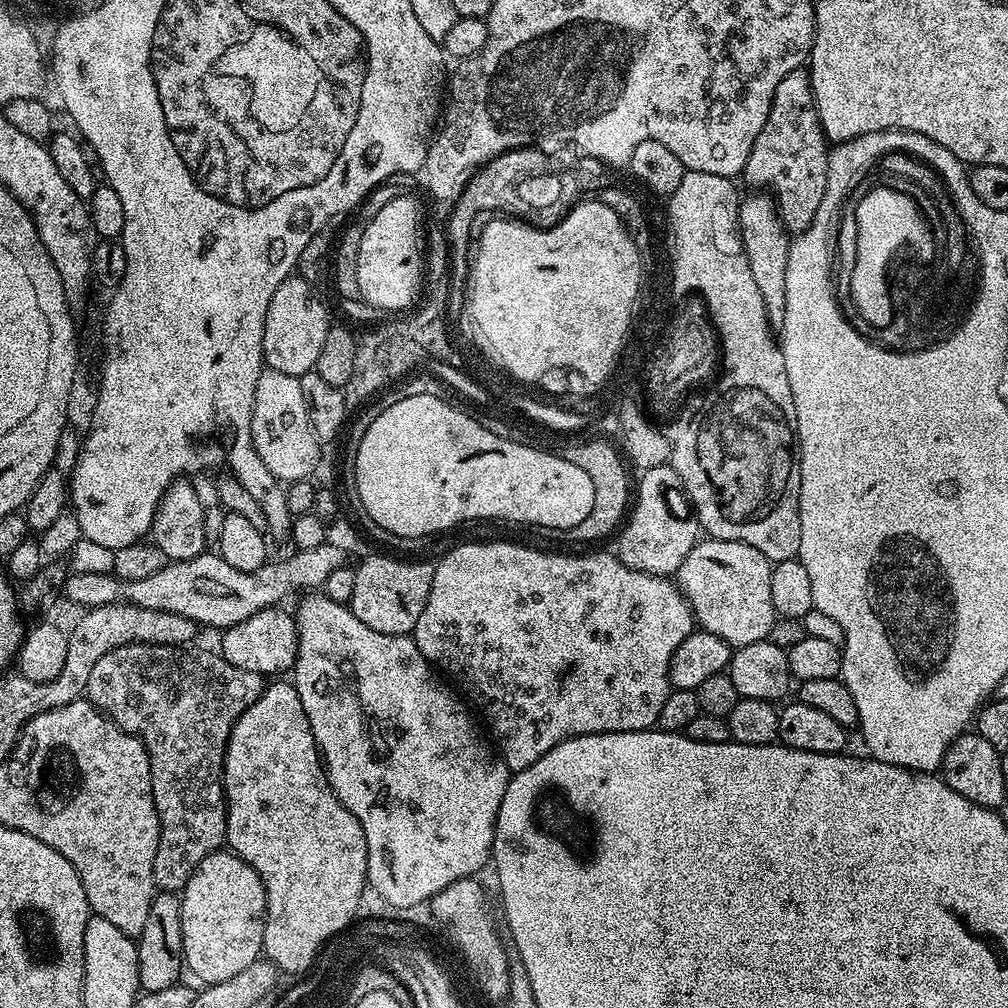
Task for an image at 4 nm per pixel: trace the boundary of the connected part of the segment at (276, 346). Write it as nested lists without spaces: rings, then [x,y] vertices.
[[[299,274],[287,276],[282,286],[274,290],[274,298],[270,298],[270,310],[266,310],[266,326],[262,338],[267,367],[281,374],[299,377],[315,369],[330,327],[328,308],[315,294],[314,288]]]

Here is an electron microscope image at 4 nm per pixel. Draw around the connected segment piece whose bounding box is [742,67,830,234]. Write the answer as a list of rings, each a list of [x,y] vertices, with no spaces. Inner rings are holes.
[[[807,67],[795,68],[778,82],[778,90],[774,90],[774,102],[770,106],[770,114],[766,118],[766,126],[758,134],[754,142],[754,150],[750,158],[746,158],[746,166],[742,173],[742,180],[753,184],[753,189],[767,190],[776,201],[776,209],[780,212],[780,220],[789,233],[805,232],[822,204],[828,185],[828,153],[829,141],[824,135],[818,110],[812,93],[812,77]]]

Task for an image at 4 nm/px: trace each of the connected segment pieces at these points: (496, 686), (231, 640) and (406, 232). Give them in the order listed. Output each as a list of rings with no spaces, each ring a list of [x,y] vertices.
[[[507,539],[482,544],[457,543],[456,548],[450,549],[440,561],[435,561],[430,598],[426,598],[426,610],[422,610],[418,617],[414,639],[428,663],[441,673],[448,672],[447,679],[484,711],[496,735],[495,747],[507,762],[509,773],[526,770],[526,766],[538,762],[546,750],[554,750],[554,746],[575,736],[603,732],[647,732],[655,729],[658,714],[662,714],[662,705],[668,693],[673,691],[672,681],[668,678],[672,659],[678,646],[682,646],[684,639],[694,630],[692,609],[688,607],[679,587],[669,577],[646,574],[626,566],[611,551],[592,552],[589,556],[559,556],[556,552],[539,552],[524,544],[508,543]]]
[[[273,606],[258,610],[246,618],[246,622],[238,622],[234,626],[223,629],[220,640],[219,655],[226,662],[238,666],[247,672],[285,672],[296,665],[296,651],[298,650],[298,633],[296,633],[296,618],[284,606]]]
[[[396,196],[388,200],[372,216],[372,221],[363,225],[358,246],[358,286],[363,303],[373,304],[376,310],[393,310],[396,305],[407,304],[412,289],[418,283],[418,261],[416,252],[416,217],[422,208],[416,205],[412,196]]]

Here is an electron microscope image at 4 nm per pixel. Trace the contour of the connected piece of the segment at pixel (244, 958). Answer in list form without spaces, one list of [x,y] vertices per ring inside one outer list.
[[[211,852],[190,874],[190,882],[186,882],[179,898],[184,962],[201,985],[226,982],[226,978],[234,978],[234,974],[261,959],[266,894],[262,878],[235,852]]]

